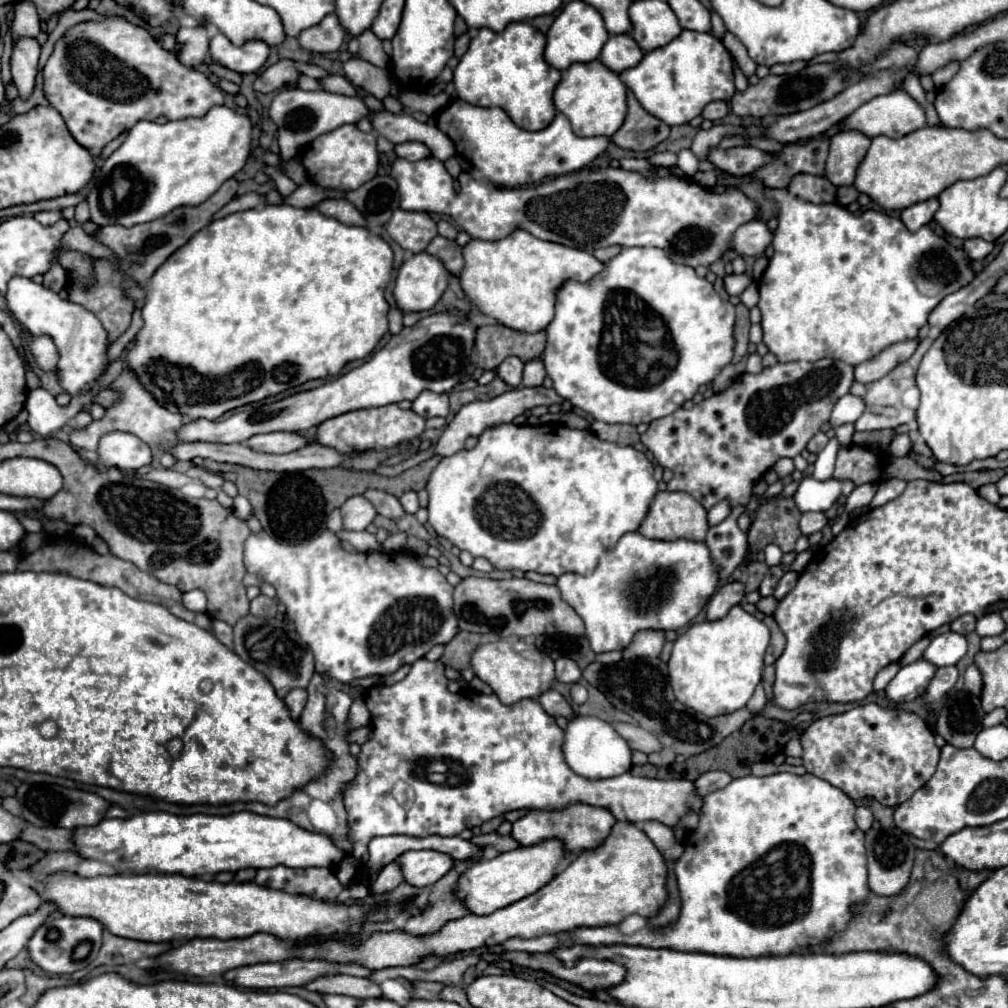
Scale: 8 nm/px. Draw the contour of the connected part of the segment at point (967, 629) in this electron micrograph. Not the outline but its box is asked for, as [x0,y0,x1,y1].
[950,614,976,634]

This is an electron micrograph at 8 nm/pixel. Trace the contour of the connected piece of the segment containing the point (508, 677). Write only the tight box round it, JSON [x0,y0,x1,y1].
[472,640,556,704]

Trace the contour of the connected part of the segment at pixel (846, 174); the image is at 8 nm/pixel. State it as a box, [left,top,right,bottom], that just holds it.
[824,132,870,186]

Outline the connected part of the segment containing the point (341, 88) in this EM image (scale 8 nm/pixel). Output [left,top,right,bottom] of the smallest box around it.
[318,74,356,96]

